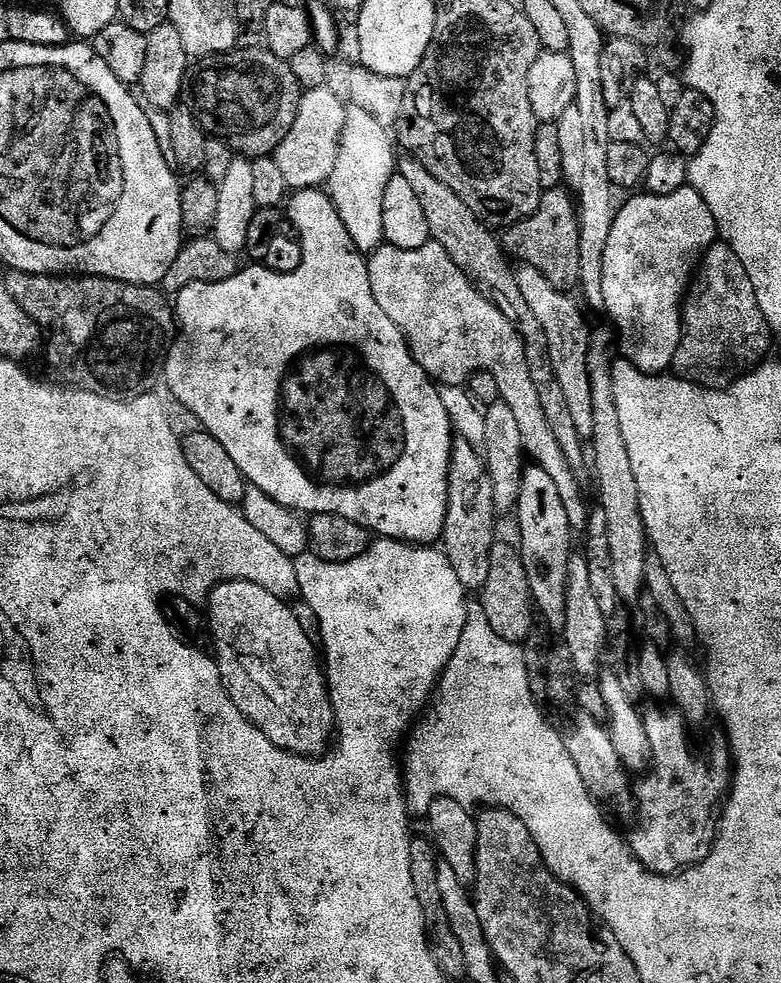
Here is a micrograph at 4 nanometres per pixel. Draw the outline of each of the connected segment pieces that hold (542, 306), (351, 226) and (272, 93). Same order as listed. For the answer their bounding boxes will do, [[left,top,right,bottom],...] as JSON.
[[516,267,594,437],[326,107,398,254],[190,47,305,157]]

